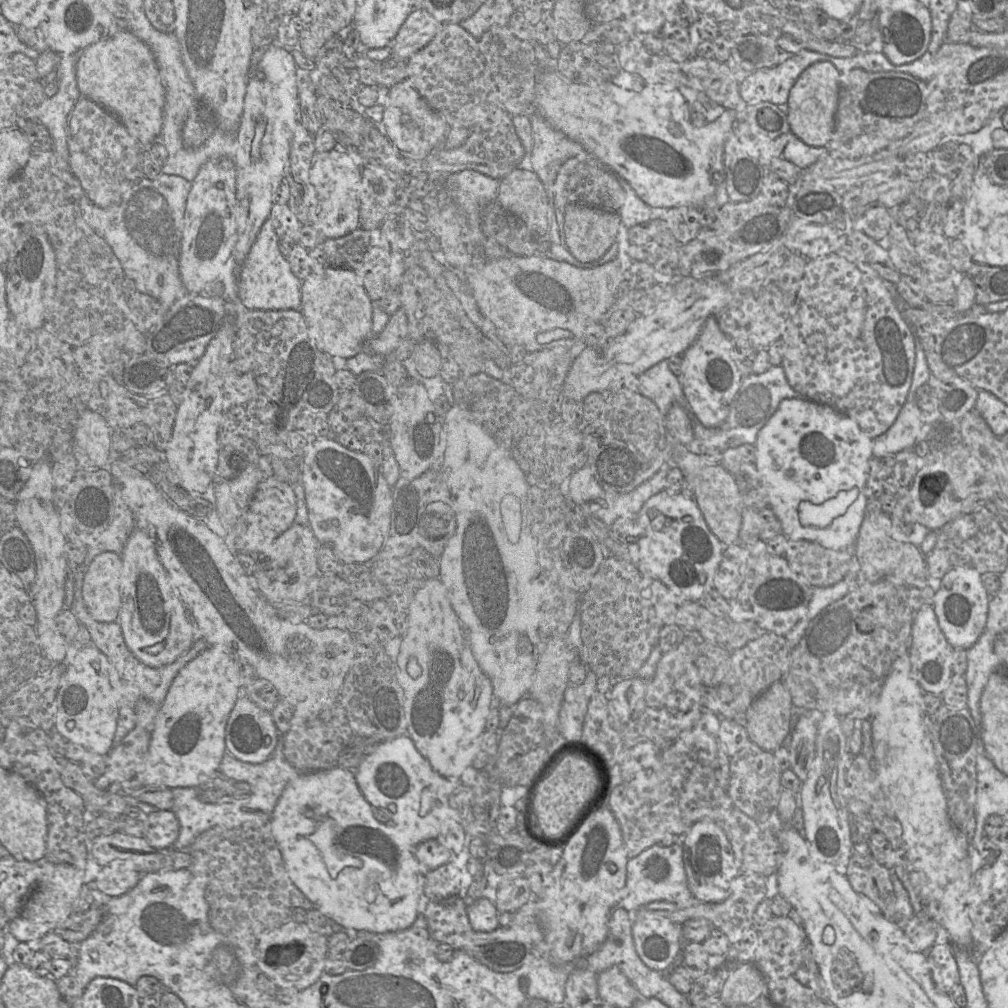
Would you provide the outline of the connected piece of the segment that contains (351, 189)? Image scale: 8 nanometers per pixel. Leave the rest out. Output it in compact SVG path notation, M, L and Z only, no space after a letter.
M335 148L315 155L309 171L309 180L316 191L318 209L311 224L326 239L340 238L359 227L361 205L361 167L353 150Z

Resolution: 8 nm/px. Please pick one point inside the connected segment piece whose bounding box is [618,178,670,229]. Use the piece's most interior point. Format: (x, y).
(634, 211)

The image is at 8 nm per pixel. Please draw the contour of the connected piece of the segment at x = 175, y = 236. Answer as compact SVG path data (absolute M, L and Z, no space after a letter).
M136 168L121 186L121 198L108 208L96 206L82 189L87 203L80 203L84 215L95 233L102 237L118 258L126 277L131 278L138 292L152 296L168 311L176 300L185 293L179 270L180 243L184 226L184 214L192 182L178 175L161 173L156 179L149 179Z

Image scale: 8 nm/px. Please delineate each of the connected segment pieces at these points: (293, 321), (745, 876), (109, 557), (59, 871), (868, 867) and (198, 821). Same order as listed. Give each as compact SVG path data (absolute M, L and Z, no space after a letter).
M238 305L235 323L237 334L234 342L234 357L243 358L250 363L258 386L256 397L245 406L248 417L256 425L256 444L261 456L258 467L244 472L235 479L214 486L215 509L227 532L243 516L258 485L268 474L272 474L278 480L290 485L301 481L302 458L295 455L288 445L290 431L301 413L329 414L336 408L341 393L335 381L336 369L332 357L318 349L311 339L301 310L249 310L242 305Z
M740 873L732 883L732 891L727 899L719 903L695 902L689 907L659 900L647 904L646 910L661 915L674 923L683 924L691 919L706 919L728 938L730 944L737 943L753 926L753 917L757 906L766 898L766 877L756 873Z
M119 553L97 555L85 569L82 598L90 615L99 622L117 622L121 605Z
M47 863L42 879L25 900L19 914L11 920L8 931L19 941L27 942L43 937L61 925L74 910L85 877L85 869L69 864Z
M852 853L845 876L858 894L873 901L887 919L904 929L907 921L895 914L891 870L879 864L871 854L862 856Z
M279 735L271 756L259 764L239 761L228 752L224 754L218 770L231 779L241 781L237 782L236 791L230 795L231 798L236 798L231 802L205 803L198 799L196 788L173 788L173 807L171 810L178 818L180 831L172 848L178 851L187 851L200 834L213 827L234 828L248 820L271 818L283 790L300 774L285 759L283 745L283 735Z

